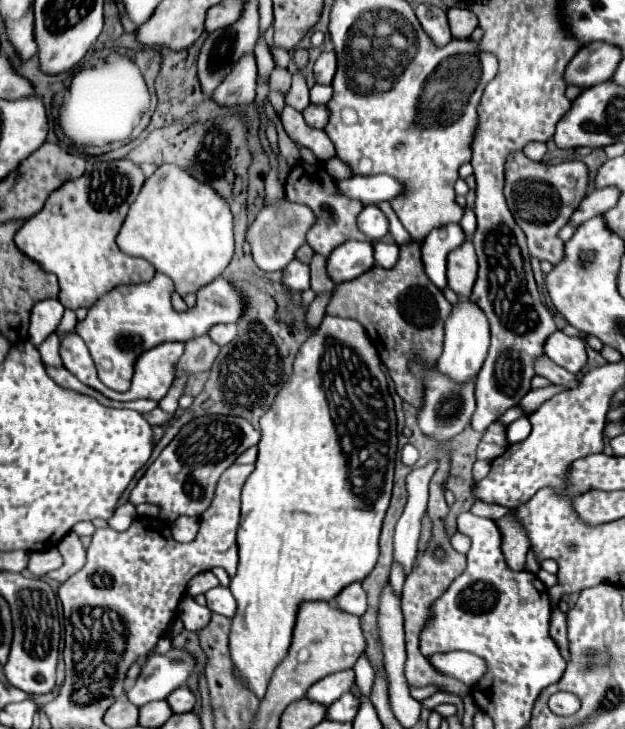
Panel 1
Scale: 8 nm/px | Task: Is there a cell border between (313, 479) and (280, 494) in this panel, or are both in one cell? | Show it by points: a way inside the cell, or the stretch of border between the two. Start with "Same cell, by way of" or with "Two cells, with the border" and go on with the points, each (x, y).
Same cell, by way of (298, 491)

